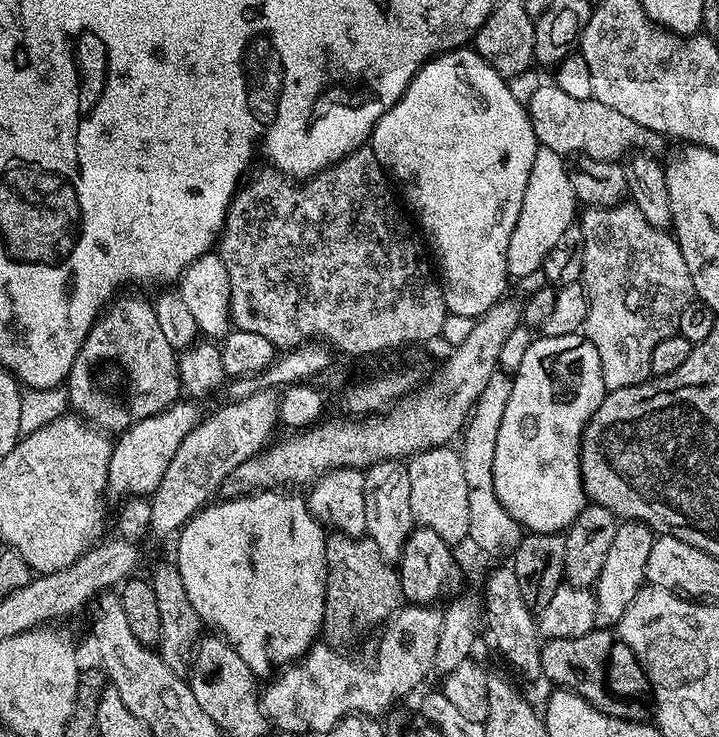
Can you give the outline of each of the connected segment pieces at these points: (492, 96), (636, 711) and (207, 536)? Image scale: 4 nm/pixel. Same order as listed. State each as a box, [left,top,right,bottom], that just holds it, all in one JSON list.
[[370,46,538,318],[540,626,650,721],[174,490,326,678]]

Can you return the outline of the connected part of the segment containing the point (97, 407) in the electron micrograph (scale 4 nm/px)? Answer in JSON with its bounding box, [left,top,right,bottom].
[66,294,182,434]

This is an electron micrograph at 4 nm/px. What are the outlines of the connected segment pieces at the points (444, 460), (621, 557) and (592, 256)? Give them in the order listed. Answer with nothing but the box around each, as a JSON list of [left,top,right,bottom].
[[407,446,470,546],[594,520,657,625],[579,202,693,392]]

